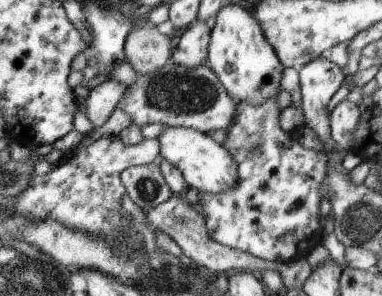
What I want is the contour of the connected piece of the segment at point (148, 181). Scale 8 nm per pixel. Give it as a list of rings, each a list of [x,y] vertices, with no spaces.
[[[159,158],[142,161],[119,174],[120,182],[129,199],[144,212],[153,210],[170,198],[170,190],[159,169]]]

